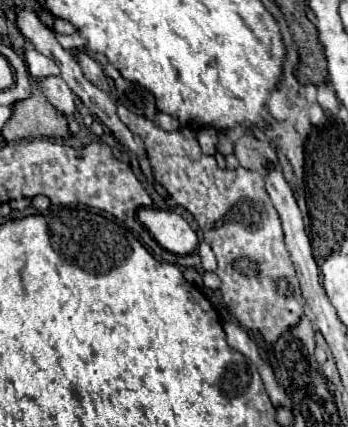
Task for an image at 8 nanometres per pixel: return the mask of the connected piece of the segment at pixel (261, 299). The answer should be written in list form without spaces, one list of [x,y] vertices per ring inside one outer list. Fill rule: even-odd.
[[[118,105],[118,117],[120,121],[136,135],[142,137],[146,151],[148,151],[148,161],[152,165],[156,181],[166,187],[168,191],[168,205],[182,205],[188,209],[194,219],[198,221],[198,227],[204,235],[204,241],[212,247],[216,259],[218,259],[218,269],[216,275],[222,279],[222,299],[228,305],[228,309],[234,313],[234,317],[240,321],[242,327],[246,329],[258,329],[262,337],[268,343],[274,343],[288,327],[296,325],[300,321],[300,315],[304,313],[306,301],[300,293],[298,277],[294,273],[294,265],[290,261],[290,253],[284,245],[284,233],[280,225],[280,217],[264,189],[264,179],[256,171],[248,171],[244,167],[238,167],[234,171],[228,169],[218,169],[216,159],[208,157],[200,151],[200,145],[194,137],[194,133],[186,127],[176,133],[168,133],[160,127],[156,127],[150,119],[134,115],[128,111],[124,105]]]

